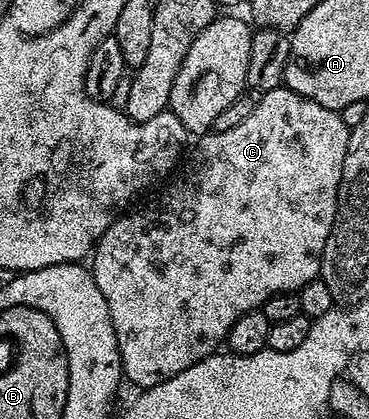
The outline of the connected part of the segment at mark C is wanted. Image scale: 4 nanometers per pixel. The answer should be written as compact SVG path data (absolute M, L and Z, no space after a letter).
M283 86L271 92L261 93L256 110L252 110L250 117L240 122L240 126L223 132L211 130L197 137L198 145L189 149L191 152L190 157L189 152L185 157L186 165L184 160L181 167L173 173L174 181L159 194L158 200L136 209L135 212L127 211L119 215L118 219L108 226L108 230L104 230L104 234L92 249L92 271L96 286L100 286L100 294L104 294L104 302L108 302L108 314L112 318L112 330L116 334L122 359L123 377L127 381L131 380L136 386L135 389L157 388L160 382L177 376L182 370L188 370L188 366L196 366L196 362L215 355L238 316L261 309L263 304L274 296L297 293L298 289L308 282L319 279L319 273L310 272L310 252L324 254L324 246L328 242L328 234L336 218L338 188L342 184L342 167L344 154L348 150L350 130L341 120L339 113L320 106L320 102L312 102L296 94L290 88Z

